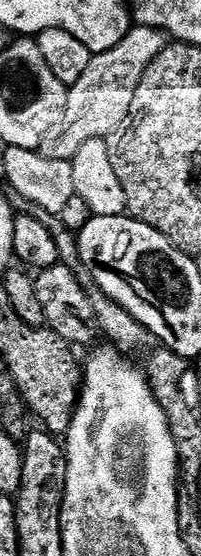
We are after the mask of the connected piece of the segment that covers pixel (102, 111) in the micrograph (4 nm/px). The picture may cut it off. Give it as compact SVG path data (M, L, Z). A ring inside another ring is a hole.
M135 25L127 32L125 39L117 43L117 47L94 54L89 67L85 67L85 75L81 75L81 79L68 88L65 127L54 134L50 143L42 146L42 156L50 161L71 161L77 151L89 143L89 139L107 139L110 133L118 134L132 116L133 95L137 95L137 87L149 63L153 63L153 59L157 59L159 52L168 44L168 38L159 29Z

